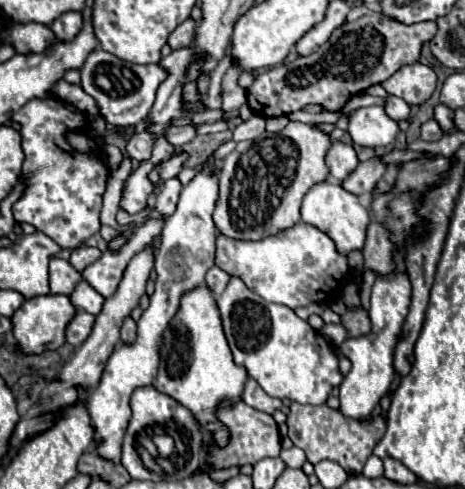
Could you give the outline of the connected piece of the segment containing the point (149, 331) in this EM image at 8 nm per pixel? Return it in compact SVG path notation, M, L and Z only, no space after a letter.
M207 164L201 174L197 174L181 192L177 210L173 216L165 220L165 226L161 230L161 246L159 254L155 258L155 292L149 298L149 308L143 310L141 318L137 320L139 338L127 346L121 342L111 358L105 364L101 382L95 390L87 396L87 410L91 416L91 422L95 426L95 452L103 458L109 458L113 462L119 462L121 458L121 440L127 430L127 422L131 418L131 394L139 386L149 386L155 382L155 374L159 370L161 362L161 348L163 348L163 334L175 316L175 310L179 310L179 298L195 288L199 288L205 280L205 272L215 264L215 224L213 224L213 210L217 202L217 176L211 172L215 170L215 164Z

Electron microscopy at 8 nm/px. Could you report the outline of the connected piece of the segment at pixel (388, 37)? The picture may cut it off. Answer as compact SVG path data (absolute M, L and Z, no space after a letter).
M359 4L349 12L345 24L333 30L331 38L315 54L305 58L299 56L291 64L281 64L257 74L247 90L249 108L253 114L263 118L287 116L295 110L307 108L309 104L319 104L323 112L339 112L357 92L385 82L401 66L419 62L423 44L431 42L435 34L435 22L405 26L365 4Z

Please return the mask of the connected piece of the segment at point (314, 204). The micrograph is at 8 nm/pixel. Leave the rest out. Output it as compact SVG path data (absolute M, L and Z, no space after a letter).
M321 182L321 184L315 184L305 194L303 204L301 204L301 220L305 224L311 224L311 226L319 228L321 232L325 232L335 242L339 254L347 256L349 252L363 250L365 240L367 240L367 226L371 222L371 216L369 216L369 210L365 206L361 206L361 202L355 194L343 190L339 184Z

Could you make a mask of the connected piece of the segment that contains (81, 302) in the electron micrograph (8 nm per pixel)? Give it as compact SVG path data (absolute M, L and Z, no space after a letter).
M85 278L69 294L69 300L71 300L71 304L75 308L85 310L85 312L89 312L93 316L97 316L99 310L103 310L103 302L105 302L105 298L93 286L89 286L89 282Z

